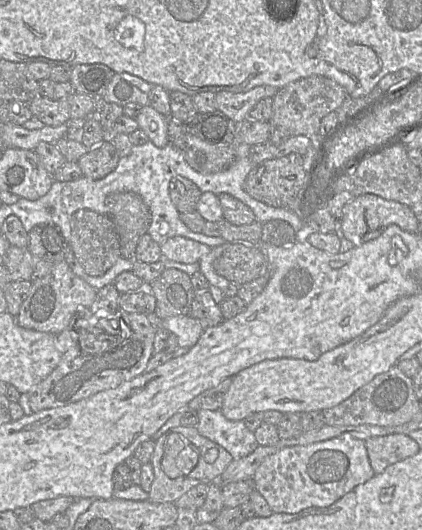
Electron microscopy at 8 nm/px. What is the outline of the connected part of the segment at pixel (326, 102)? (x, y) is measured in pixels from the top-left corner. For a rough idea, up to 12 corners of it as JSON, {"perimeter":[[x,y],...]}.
{"perimeter":[[312,75],[278,90],[271,124],[316,140],[348,96]]}

